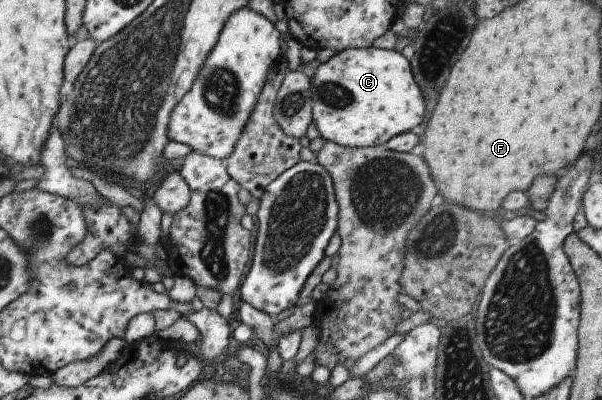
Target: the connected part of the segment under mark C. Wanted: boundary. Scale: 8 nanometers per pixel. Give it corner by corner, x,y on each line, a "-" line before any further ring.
376,47
342,49
320,63
310,78
312,122
323,141
347,147
382,146
389,138
412,130
424,120
424,98
412,80
409,60
400,51

